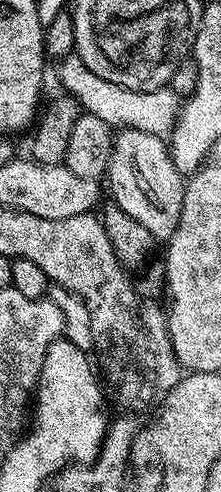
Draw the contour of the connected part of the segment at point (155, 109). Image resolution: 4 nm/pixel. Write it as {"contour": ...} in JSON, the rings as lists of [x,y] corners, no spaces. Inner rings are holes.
{"contour":[[[76,53],[58,59],[56,66],[59,66],[55,74],[59,77],[60,84],[67,89],[64,91],[70,97],[77,99],[82,113],[97,116],[100,120],[105,120],[105,124],[109,124],[112,128],[170,132],[175,126],[181,106],[170,89],[130,90],[121,88],[121,84],[113,84],[109,80],[101,80],[101,76],[93,76],[93,72],[85,68],[85,64]]]}

